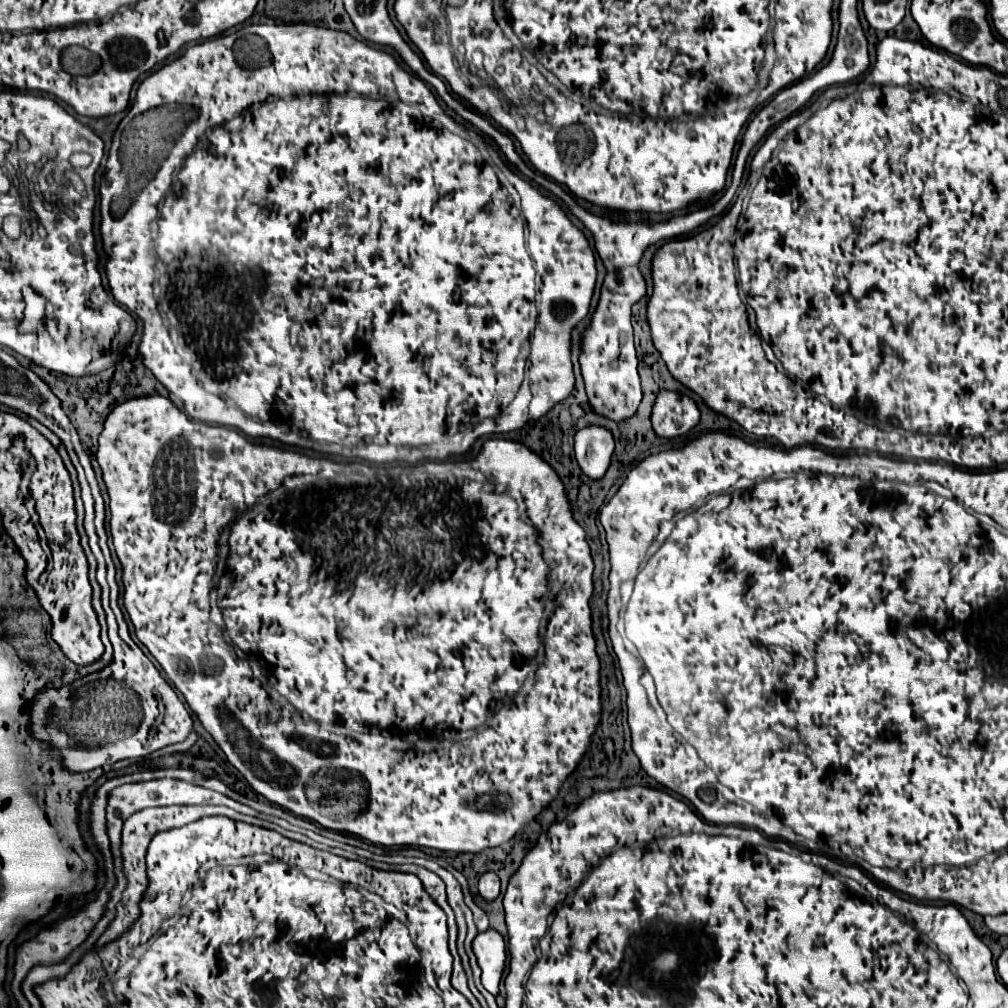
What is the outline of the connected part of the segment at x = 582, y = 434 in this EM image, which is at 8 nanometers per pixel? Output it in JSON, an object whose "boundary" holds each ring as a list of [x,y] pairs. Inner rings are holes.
{"boundary":[[[588,425],[574,435],[574,451],[576,461],[584,475],[592,479],[600,479],[608,465],[614,451],[614,437],[606,427]]]}

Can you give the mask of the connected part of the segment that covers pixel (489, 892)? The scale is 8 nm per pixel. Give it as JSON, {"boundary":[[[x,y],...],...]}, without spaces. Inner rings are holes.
{"boundary":[[[484,873],[478,883],[478,891],[486,901],[494,901],[500,895],[500,879],[496,873]]]}

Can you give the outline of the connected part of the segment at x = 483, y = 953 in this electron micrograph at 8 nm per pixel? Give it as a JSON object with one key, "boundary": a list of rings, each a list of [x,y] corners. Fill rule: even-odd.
{"boundary":[[[494,929],[478,933],[472,943],[472,949],[482,969],[484,989],[490,991],[492,995],[498,995],[498,985],[504,973],[504,963],[506,963],[506,945],[502,935]]]}

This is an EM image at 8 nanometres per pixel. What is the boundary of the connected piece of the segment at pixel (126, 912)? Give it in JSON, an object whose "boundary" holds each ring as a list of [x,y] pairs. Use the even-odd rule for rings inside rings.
{"boundary":[[[172,805],[172,807],[152,807],[152,809],[144,809],[144,811],[138,811],[136,815],[130,815],[126,821],[124,821],[124,827],[122,827],[122,867],[124,867],[124,875],[126,875],[126,889],[122,893],[122,899],[120,903],[116,905],[116,917],[114,921],[108,925],[106,933],[98,939],[98,945],[104,945],[108,941],[112,941],[114,937],[118,937],[120,933],[124,933],[130,923],[138,917],[138,901],[146,889],[146,863],[144,863],[144,855],[146,855],[146,849],[148,849],[148,843],[150,843],[150,837],[154,837],[154,833],[158,831],[164,831],[164,829],[172,829],[172,827],[182,827],[186,823],[192,823],[200,817],[206,817],[206,815],[226,815],[230,819],[240,819],[240,821],[246,821],[246,823],[256,823],[258,819],[256,817],[248,817],[248,815],[242,815],[242,813],[236,813],[228,807],[214,807],[214,805]]]}

